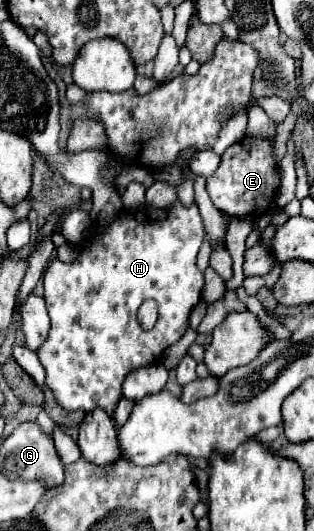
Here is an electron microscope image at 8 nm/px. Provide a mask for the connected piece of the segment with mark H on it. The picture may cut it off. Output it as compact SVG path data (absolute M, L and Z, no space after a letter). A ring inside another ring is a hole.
M177 201L169 209L145 207L135 213L127 211L125 215L119 215L101 235L91 233L87 247L81 251L77 261L61 263L59 259L53 259L49 263L43 275L43 285L51 331L37 355L45 369L45 387L53 391L57 403L65 411L91 411L101 407L113 415L121 397L125 375L137 367L159 361L165 349L183 337L189 313L201 299L203 275L197 269L197 253L203 243L205 225L197 205L183 207ZM147 299L155 299L159 305L159 319L149 331L145 331L137 319L137 311Z

